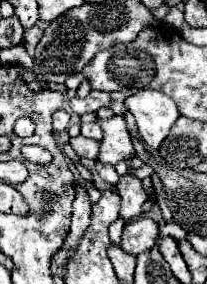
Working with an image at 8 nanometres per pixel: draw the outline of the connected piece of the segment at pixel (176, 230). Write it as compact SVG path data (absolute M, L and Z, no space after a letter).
M167 222L167 224L161 224L159 226L159 238L167 238L167 236L187 239L187 232L179 224L169 224Z

